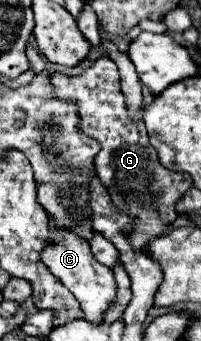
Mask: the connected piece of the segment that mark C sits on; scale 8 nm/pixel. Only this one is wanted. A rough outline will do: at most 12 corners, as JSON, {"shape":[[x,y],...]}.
{"shape":[[55,231],[41,253],[49,271],[103,323],[115,303],[113,271],[89,243]]}

